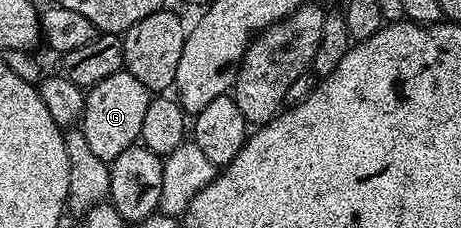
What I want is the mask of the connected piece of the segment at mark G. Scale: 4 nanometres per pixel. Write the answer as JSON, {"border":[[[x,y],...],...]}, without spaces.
{"border":[[[124,69],[111,73],[111,77],[103,77],[95,86],[88,88],[85,96],[85,112],[79,120],[79,130],[87,137],[89,148],[105,163],[112,163],[123,149],[134,146],[141,138],[143,117],[147,113],[147,105],[151,98],[150,91],[145,88],[130,71]]]}

